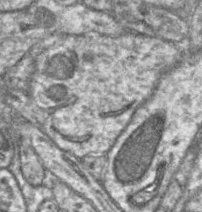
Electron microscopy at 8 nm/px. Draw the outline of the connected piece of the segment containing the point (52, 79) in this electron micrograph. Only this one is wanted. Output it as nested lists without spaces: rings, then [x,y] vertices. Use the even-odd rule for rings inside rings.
[[[138,33],[64,36],[36,58],[30,81],[29,93],[43,113],[42,130],[60,149],[79,159],[88,155],[106,155],[134,112],[151,97],[161,78],[182,58],[183,50],[179,44]]]

